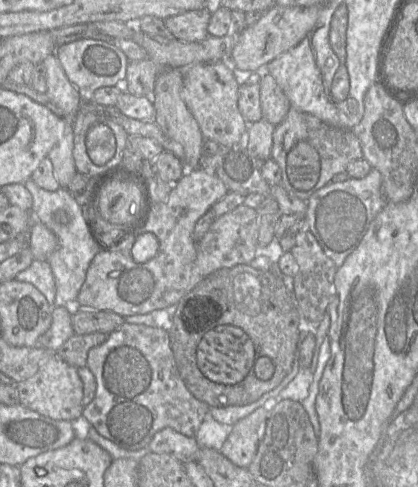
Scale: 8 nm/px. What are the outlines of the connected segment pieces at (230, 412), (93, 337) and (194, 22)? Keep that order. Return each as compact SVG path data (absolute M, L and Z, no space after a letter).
M300 333L300 338L298 339L298 344L296 345L294 352L292 368L276 388L264 394L259 400L249 405L232 406L227 408L210 408L211 416L219 423L233 426L239 420L248 416L259 407L263 407L268 400L274 399L296 377L299 371L299 357L302 343L307 334L308 333Z
M94 332L86 335L72 335L55 354L76 368L87 364L87 356L90 349L101 345L107 340L110 333Z
M209 8L191 10L164 19L169 36L183 42L200 42L206 39L211 18Z

